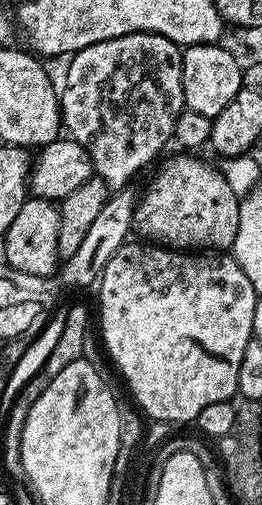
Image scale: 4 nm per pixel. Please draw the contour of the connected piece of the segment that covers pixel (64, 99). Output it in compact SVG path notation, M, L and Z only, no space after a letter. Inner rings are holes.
M132 33L99 41L69 59L66 78L60 88L63 125L69 137L86 148L93 173L103 179L109 191L125 189L132 176L146 167L173 137L174 124L185 109L182 92L183 51L168 37L154 33Z

